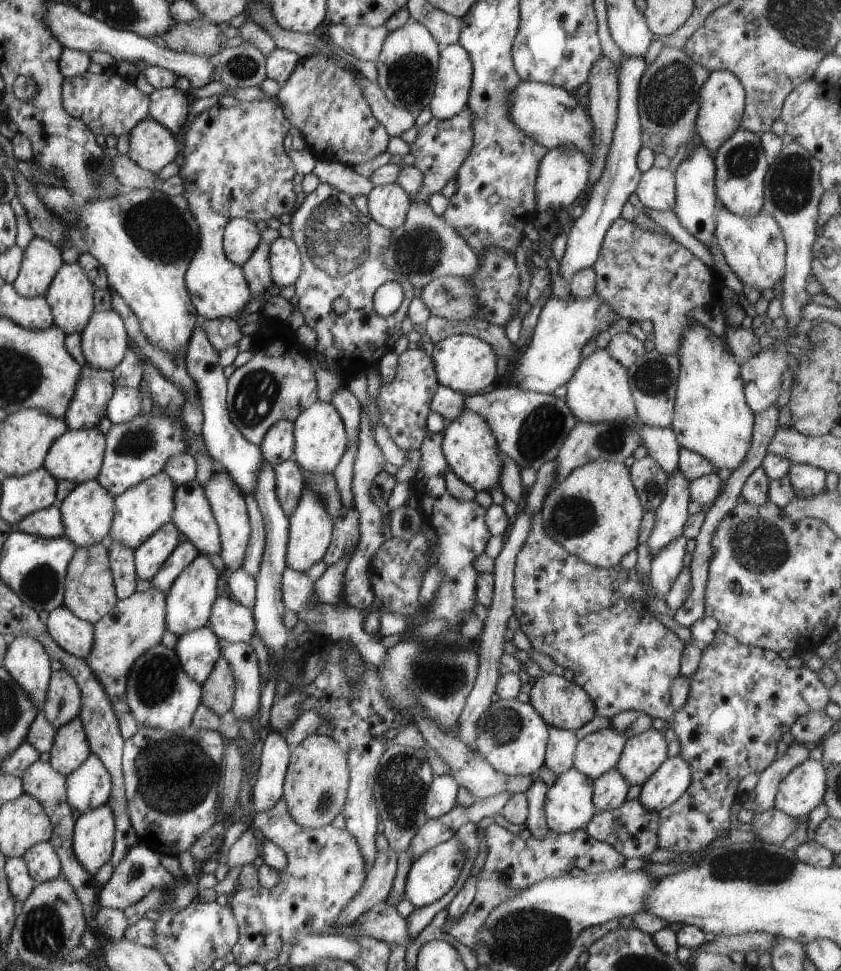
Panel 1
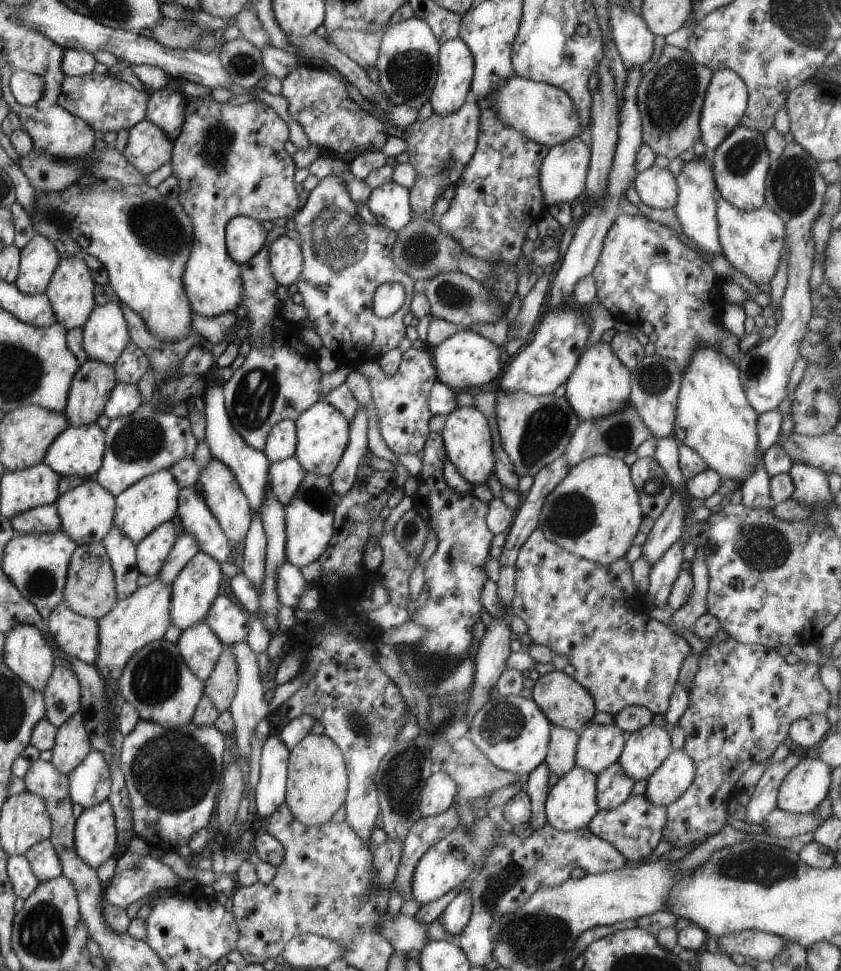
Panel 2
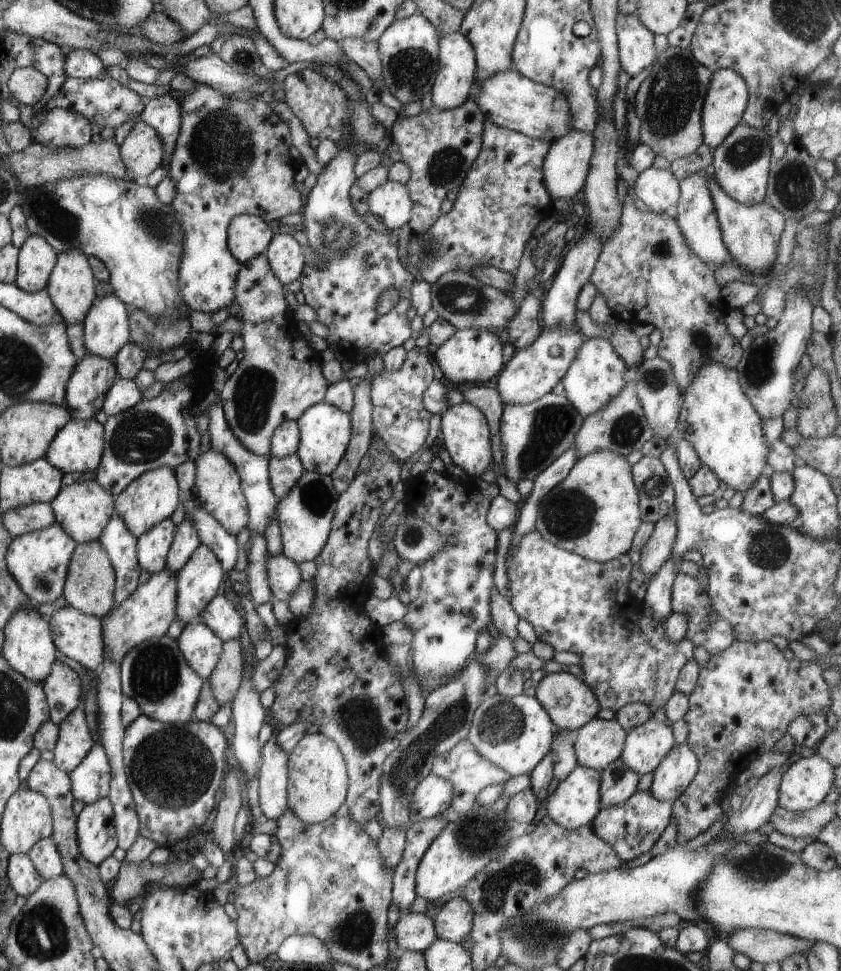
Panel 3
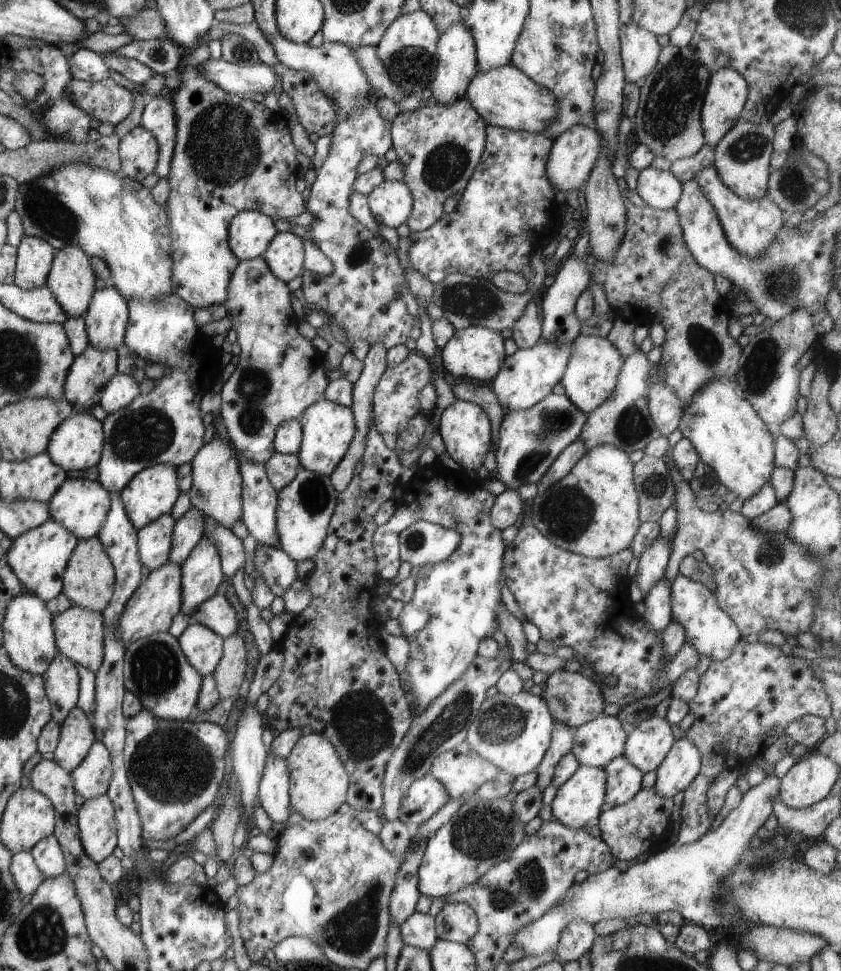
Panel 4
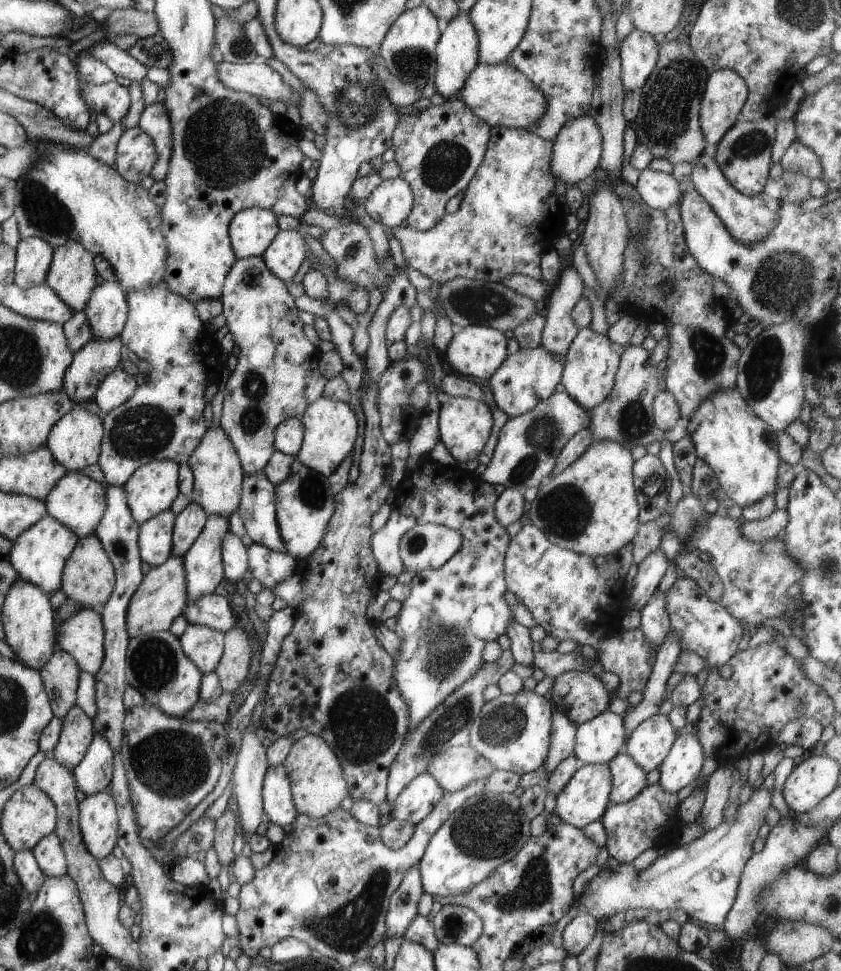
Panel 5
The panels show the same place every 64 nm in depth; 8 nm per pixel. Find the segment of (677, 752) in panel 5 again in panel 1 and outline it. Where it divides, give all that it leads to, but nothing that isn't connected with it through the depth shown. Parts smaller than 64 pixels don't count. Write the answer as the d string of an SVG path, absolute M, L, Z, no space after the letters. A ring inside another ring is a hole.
M679 755L666 758L651 776L640 785L637 800L648 811L663 810L677 800L684 788L687 788L691 769L686 760Z

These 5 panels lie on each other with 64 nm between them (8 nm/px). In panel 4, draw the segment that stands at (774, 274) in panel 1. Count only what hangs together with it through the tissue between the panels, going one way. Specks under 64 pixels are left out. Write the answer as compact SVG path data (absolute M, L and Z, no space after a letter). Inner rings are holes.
M713 166L698 171L693 179L714 208L727 242L740 255L747 256L748 259L761 257L775 238L777 231L784 226L784 220L787 218L784 212L764 196L757 200L743 200L735 196L735 193L723 184Z

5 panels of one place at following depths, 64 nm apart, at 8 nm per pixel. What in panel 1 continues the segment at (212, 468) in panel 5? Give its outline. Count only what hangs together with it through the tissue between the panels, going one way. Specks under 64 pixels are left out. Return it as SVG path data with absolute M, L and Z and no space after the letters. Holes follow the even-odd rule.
M213 462L210 479L205 486L202 486L202 489L211 507L211 514L213 514L219 529L220 551L218 555L224 564L226 574L230 574L237 569L241 569L242 562L245 558L244 552L247 548L250 524L246 511L246 502L244 501L241 490L239 490L239 486L231 480L225 470L218 470L220 466L221 464L219 462Z

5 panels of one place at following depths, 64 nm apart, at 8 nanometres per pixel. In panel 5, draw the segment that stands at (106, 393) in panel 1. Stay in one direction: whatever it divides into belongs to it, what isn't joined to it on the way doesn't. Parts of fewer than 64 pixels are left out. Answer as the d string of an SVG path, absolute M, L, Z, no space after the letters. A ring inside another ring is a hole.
M91 337L73 353L62 378L64 394L73 403L91 401L99 383L120 363L124 351L119 337L108 341Z

